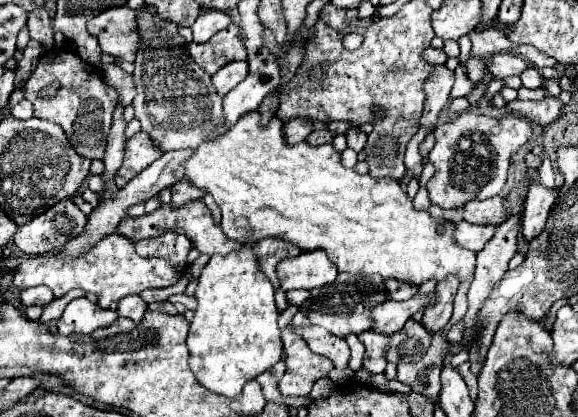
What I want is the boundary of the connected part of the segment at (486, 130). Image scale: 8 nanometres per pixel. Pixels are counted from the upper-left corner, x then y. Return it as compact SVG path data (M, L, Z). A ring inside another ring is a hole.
M470 110L456 114L452 122L446 122L434 130L436 146L428 160L436 172L428 180L426 188L430 202L440 208L460 208L470 200L486 200L500 194L506 184L506 172L510 156L528 142L532 128L522 118L488 118Z

